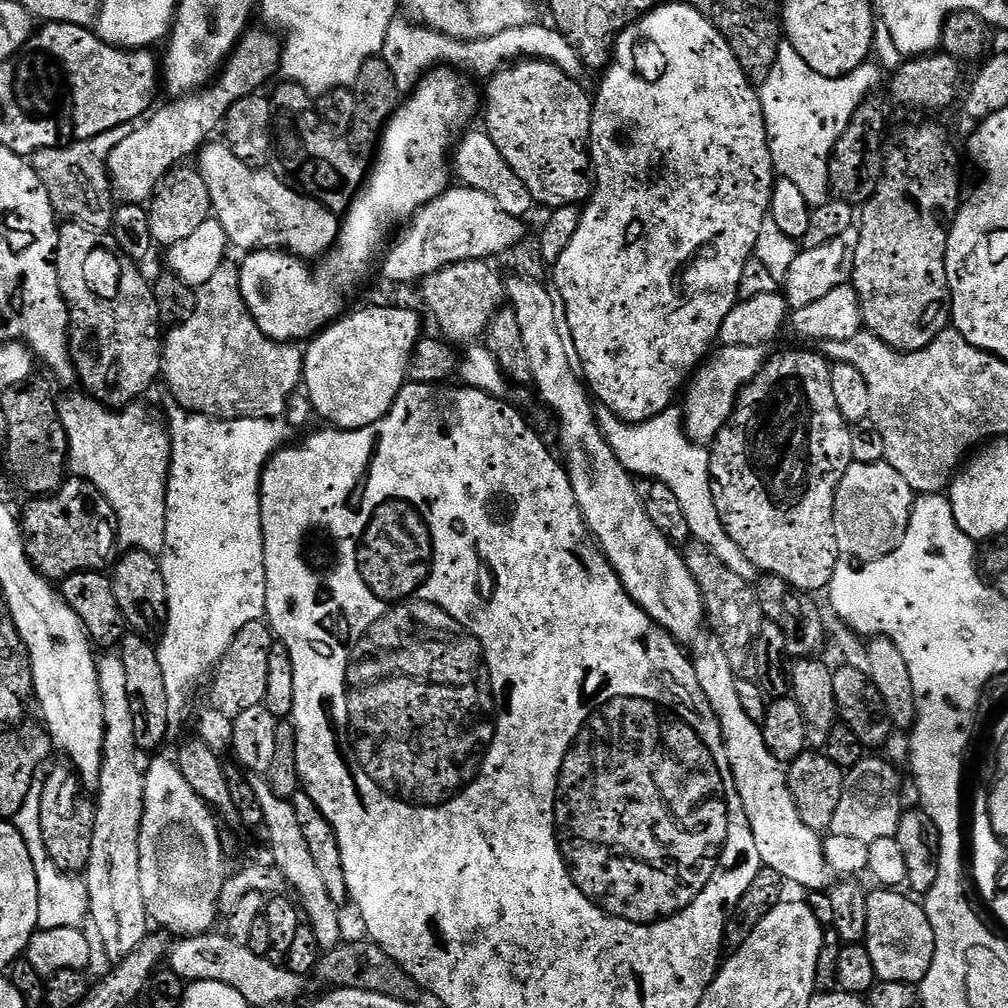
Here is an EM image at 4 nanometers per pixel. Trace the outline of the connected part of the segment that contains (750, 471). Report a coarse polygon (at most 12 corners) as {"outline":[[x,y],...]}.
{"outline":[[784,352],[710,444],[726,534],[820,594],[852,429]]}

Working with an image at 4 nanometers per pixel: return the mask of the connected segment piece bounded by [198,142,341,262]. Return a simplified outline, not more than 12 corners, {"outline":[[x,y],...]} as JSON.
{"outline":[[205,143],[198,171],[233,249],[312,262],[337,213]]}

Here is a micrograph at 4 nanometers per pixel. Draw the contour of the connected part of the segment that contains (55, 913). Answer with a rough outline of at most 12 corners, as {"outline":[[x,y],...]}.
{"outline":[[42,783],[14,817],[36,867],[39,930],[80,928],[88,888],[42,842]]}

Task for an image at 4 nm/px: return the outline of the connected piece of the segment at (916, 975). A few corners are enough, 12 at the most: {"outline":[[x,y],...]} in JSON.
{"outline":[[869,891],[877,981],[919,985],[934,962],[923,903]]}

